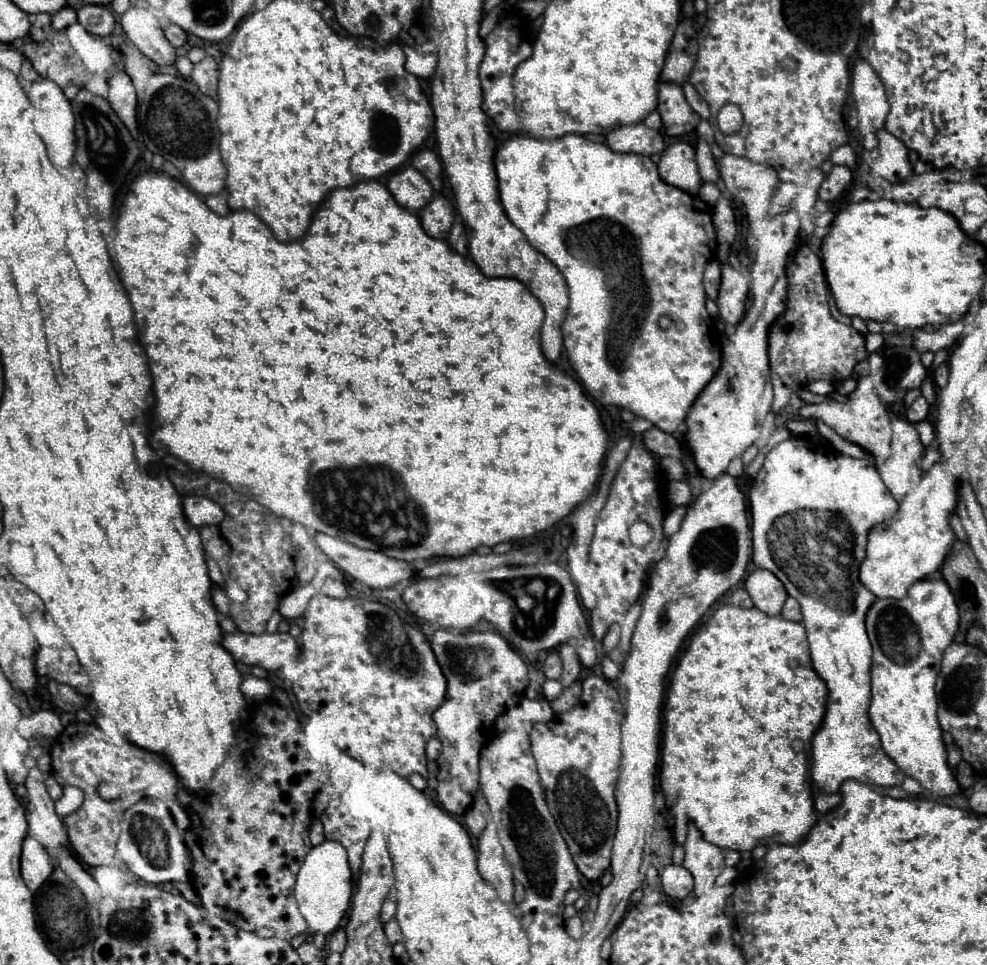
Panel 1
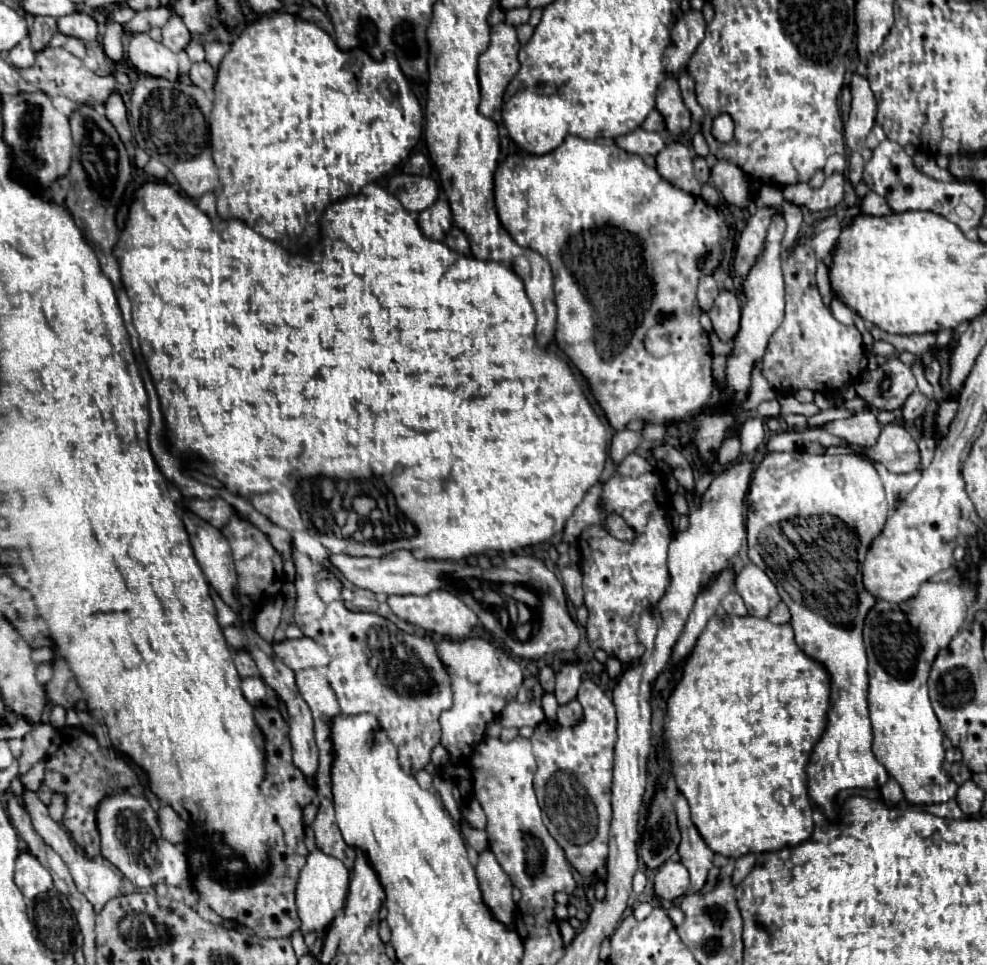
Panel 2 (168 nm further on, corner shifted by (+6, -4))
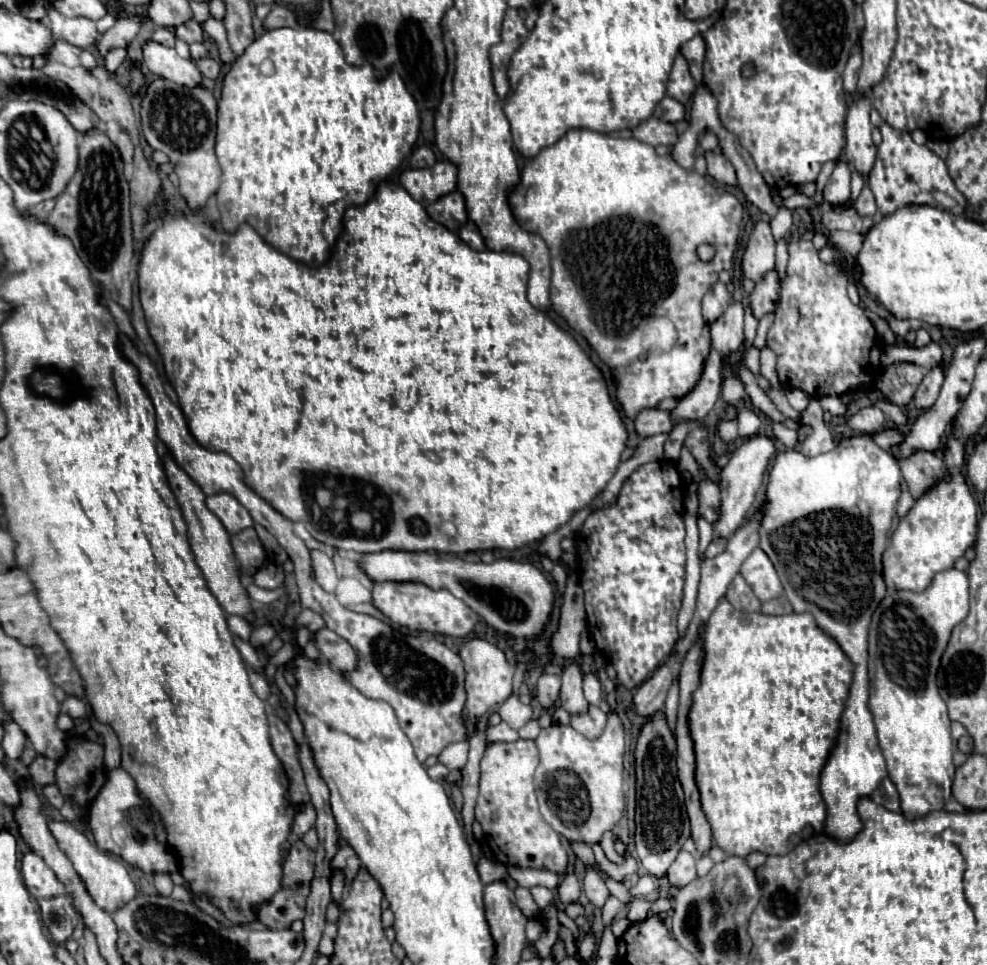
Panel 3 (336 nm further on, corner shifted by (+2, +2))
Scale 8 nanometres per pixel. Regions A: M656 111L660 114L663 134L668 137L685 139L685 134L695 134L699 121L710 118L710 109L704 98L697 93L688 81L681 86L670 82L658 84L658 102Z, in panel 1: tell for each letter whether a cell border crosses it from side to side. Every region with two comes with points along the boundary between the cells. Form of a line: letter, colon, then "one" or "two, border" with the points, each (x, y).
A: two, border (681, 86), (686, 102), (701, 118)

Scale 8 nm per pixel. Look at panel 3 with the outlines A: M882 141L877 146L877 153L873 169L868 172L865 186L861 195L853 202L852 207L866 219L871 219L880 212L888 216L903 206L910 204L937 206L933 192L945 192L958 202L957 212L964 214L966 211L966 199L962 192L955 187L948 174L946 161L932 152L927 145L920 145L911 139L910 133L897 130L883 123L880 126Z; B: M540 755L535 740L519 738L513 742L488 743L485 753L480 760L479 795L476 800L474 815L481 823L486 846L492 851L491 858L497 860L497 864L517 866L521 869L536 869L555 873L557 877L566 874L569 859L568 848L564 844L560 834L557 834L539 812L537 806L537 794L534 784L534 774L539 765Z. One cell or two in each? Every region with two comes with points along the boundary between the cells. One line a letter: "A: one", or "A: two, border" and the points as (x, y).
A: two, border (867, 182), (867, 186), (877, 202), (878, 211)
B: one

